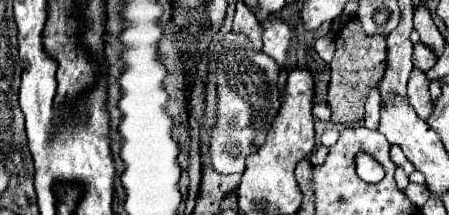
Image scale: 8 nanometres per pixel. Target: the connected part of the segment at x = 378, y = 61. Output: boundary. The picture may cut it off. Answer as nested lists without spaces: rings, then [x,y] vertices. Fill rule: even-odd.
[[[350,20],[336,38],[336,54],[330,62],[330,90],[326,98],[332,108],[330,122],[352,124],[364,120],[364,104],[368,92],[380,84],[384,70],[386,70],[386,38],[366,36],[358,20]]]

